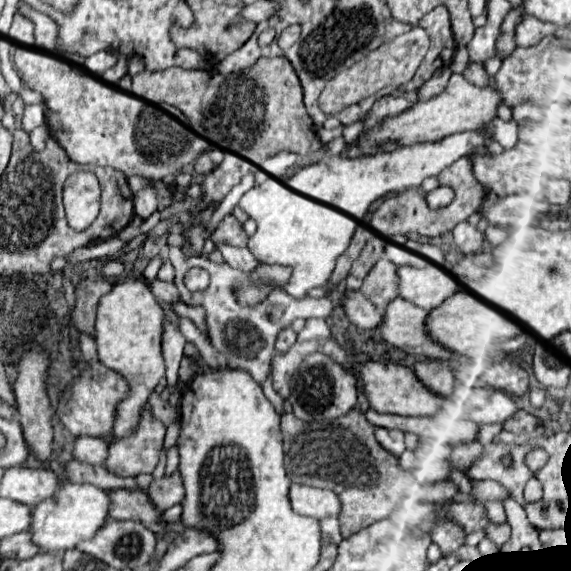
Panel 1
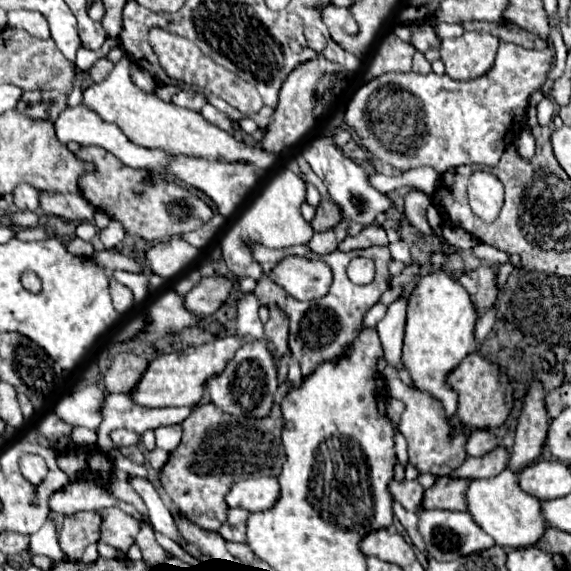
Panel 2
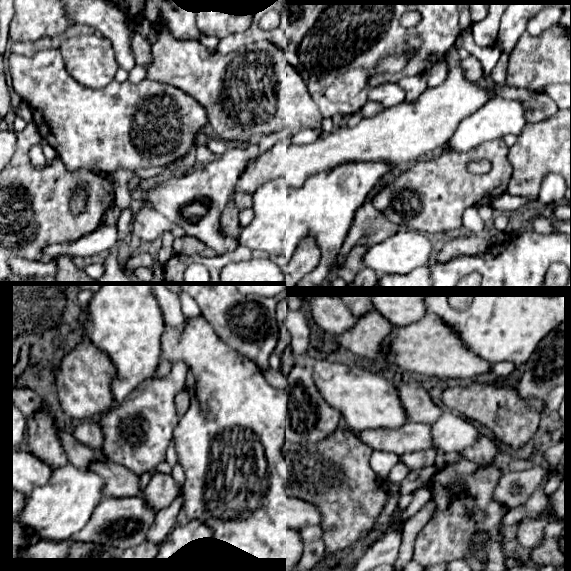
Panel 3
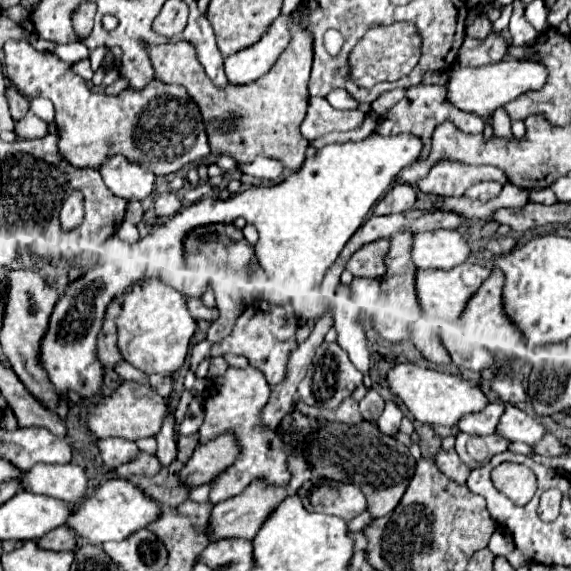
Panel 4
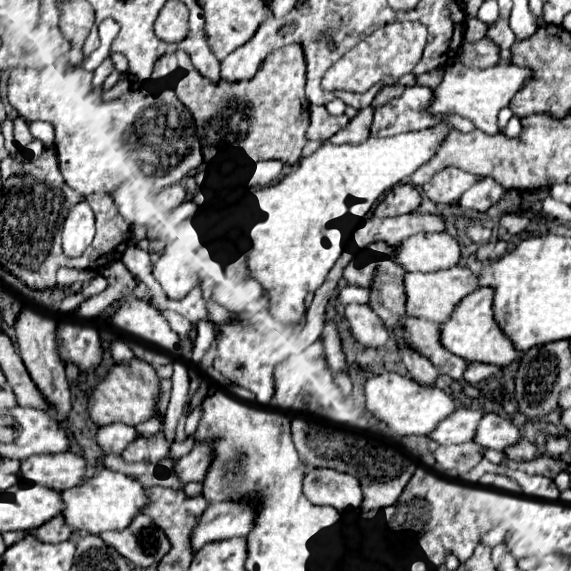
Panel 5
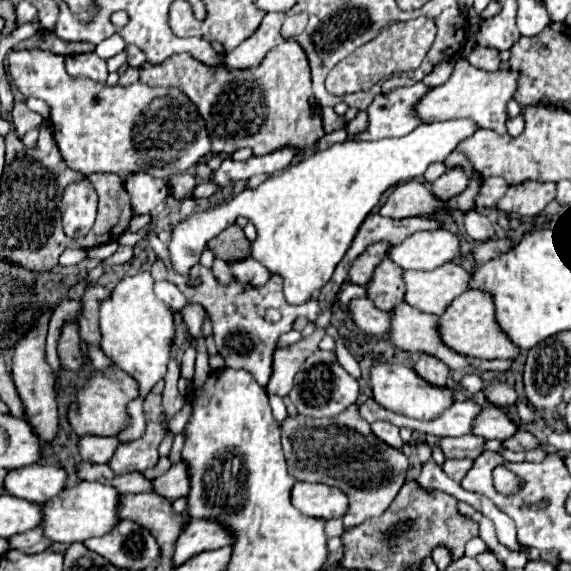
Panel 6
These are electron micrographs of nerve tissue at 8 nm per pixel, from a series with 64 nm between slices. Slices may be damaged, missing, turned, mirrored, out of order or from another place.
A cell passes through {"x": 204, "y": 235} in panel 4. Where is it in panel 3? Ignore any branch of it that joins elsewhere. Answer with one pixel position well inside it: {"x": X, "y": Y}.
{"x": 230, "y": 223}

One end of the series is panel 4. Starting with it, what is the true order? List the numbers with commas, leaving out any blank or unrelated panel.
4, 5, 6, 1, 2, 3

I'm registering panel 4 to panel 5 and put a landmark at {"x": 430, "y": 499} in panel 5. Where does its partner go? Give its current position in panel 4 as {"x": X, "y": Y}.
{"x": 426, "y": 510}

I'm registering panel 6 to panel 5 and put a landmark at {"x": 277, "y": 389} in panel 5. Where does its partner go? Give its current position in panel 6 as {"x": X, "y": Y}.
{"x": 279, "y": 369}

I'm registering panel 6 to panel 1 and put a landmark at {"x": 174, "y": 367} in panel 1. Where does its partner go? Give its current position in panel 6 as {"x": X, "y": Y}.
{"x": 173, "y": 368}

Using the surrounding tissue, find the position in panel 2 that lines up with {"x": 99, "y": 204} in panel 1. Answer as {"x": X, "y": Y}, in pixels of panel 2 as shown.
{"x": 466, "y": 202}

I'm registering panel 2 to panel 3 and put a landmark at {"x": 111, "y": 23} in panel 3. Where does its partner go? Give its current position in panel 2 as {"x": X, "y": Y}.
{"x": 444, "y": 16}

